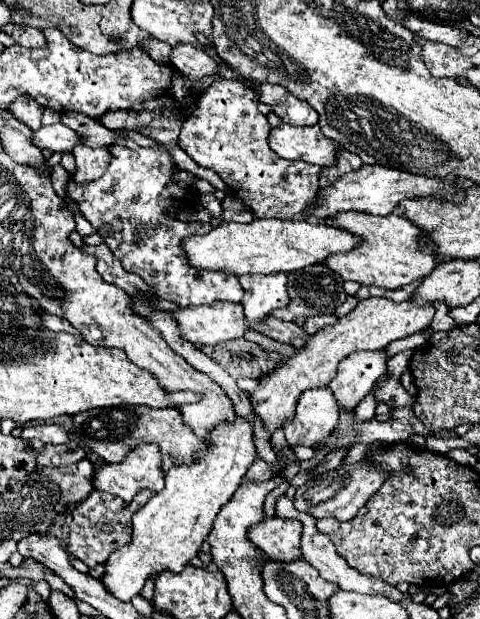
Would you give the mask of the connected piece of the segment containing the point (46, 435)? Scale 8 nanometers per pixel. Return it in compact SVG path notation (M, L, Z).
M25 425L19 437L21 439L35 437L35 439L41 439L43 443L51 443L51 445L61 445L61 443L69 441L65 429L59 425Z

